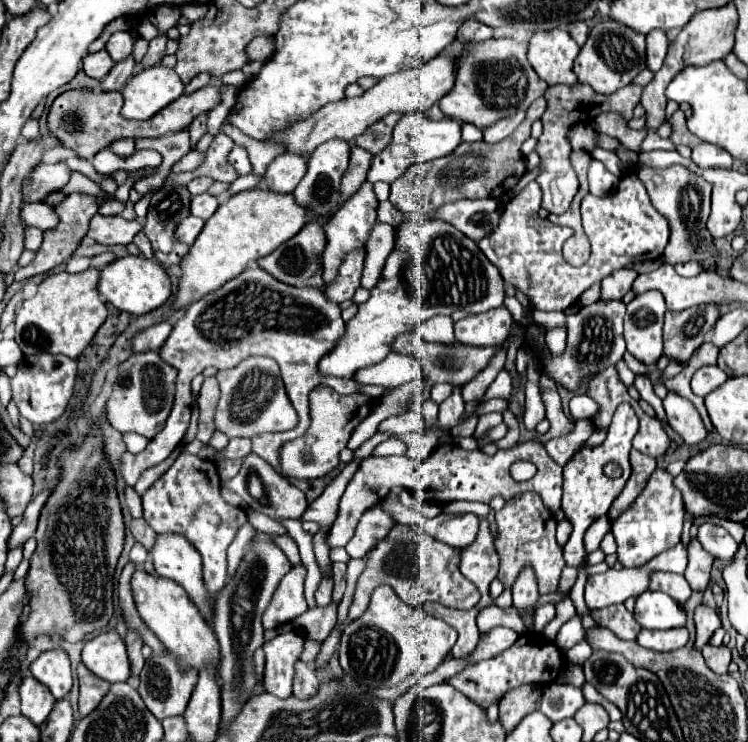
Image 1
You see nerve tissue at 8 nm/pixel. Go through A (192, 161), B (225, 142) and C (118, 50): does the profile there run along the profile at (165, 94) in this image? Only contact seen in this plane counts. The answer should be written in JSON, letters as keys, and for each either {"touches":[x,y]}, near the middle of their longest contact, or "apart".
{"A":"apart","B":"apart","C":"apart"}

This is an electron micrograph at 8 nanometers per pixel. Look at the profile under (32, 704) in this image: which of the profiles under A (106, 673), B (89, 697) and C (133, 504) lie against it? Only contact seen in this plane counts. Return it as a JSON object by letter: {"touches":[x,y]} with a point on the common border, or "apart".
{"A":"apart","B":"apart","C":"apart"}

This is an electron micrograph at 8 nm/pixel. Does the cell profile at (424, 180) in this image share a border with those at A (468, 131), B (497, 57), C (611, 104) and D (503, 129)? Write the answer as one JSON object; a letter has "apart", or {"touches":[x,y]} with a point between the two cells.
{"A":{"touches":[472,142]},"B":{"touches":[532,102]},"C":{"touches":[545,107]},"D":{"touches":[508,136]}}

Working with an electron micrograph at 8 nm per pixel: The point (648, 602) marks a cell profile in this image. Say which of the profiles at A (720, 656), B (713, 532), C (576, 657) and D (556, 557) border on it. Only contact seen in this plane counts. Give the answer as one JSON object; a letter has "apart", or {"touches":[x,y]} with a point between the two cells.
{"A":"apart","B":"apart","C":"apart","D":"apart"}

